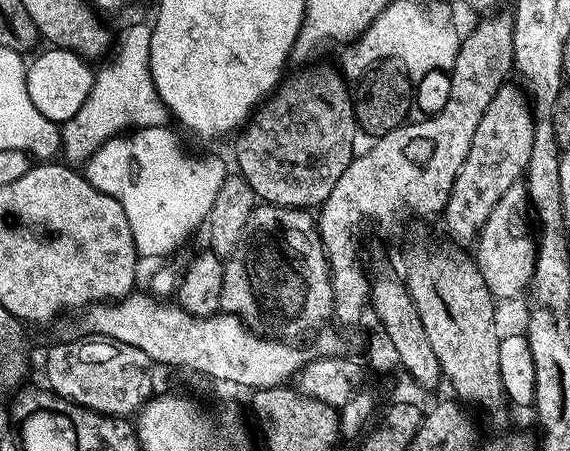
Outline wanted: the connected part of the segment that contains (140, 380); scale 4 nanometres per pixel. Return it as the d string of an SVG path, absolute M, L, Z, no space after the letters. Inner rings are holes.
M96 337L93 343L60 343L44 359L47 386L61 399L100 417L132 417L153 398L154 364L142 349Z

